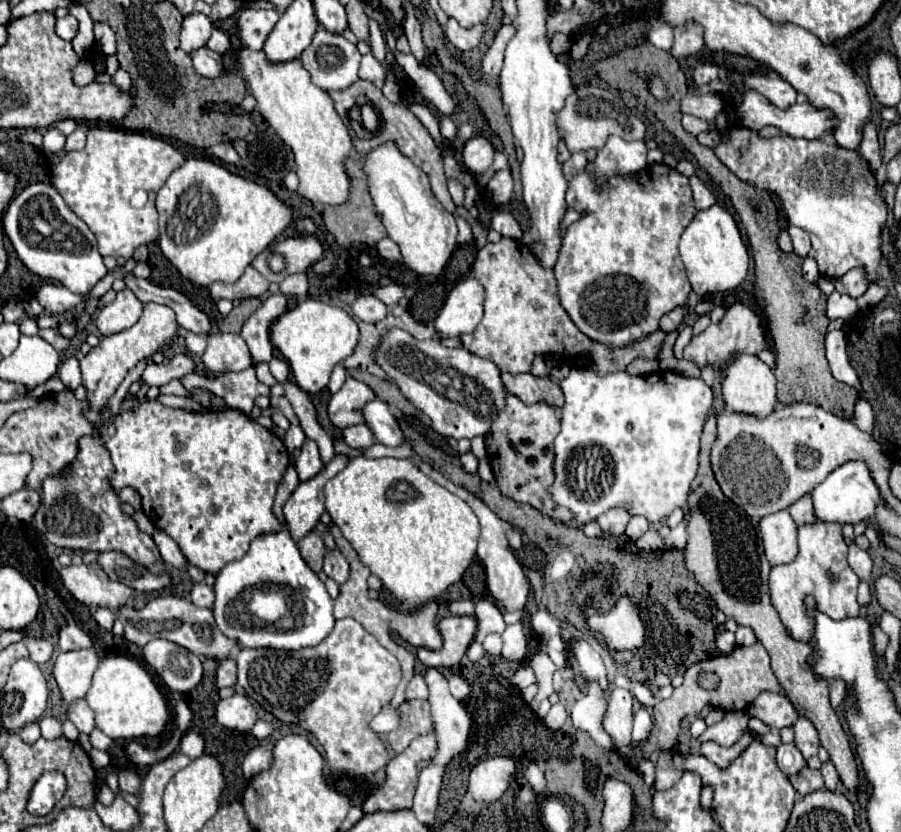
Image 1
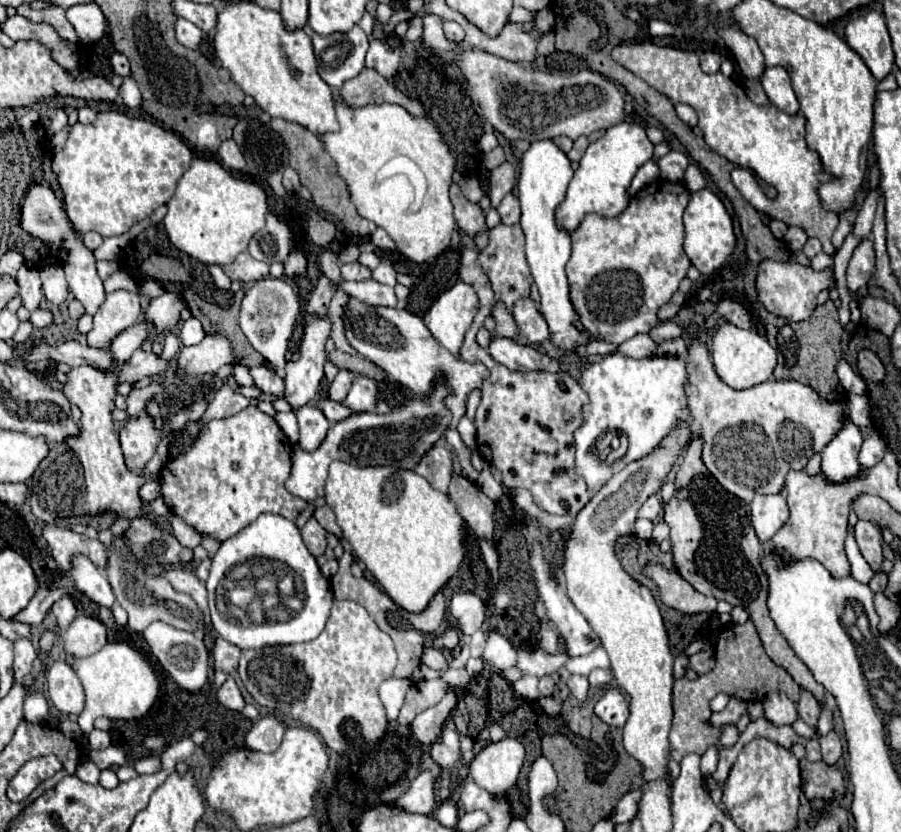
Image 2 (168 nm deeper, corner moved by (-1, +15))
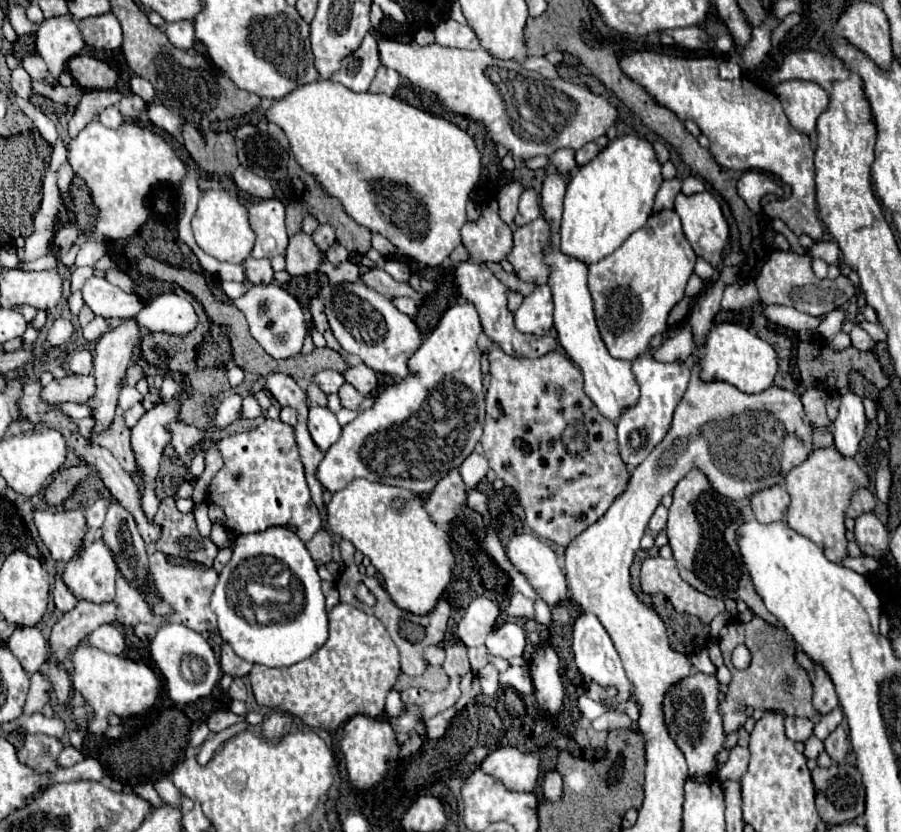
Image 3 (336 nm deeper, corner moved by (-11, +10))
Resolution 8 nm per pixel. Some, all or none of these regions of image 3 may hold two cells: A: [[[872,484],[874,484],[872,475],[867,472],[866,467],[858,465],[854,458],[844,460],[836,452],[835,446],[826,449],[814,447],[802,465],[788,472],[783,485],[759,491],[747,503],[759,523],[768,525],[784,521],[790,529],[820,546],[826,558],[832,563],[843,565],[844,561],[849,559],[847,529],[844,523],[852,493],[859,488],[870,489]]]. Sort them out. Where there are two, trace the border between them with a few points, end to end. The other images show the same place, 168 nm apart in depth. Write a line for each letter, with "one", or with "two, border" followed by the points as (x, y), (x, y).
A: two, border (781, 486), (790, 498), (784, 520)

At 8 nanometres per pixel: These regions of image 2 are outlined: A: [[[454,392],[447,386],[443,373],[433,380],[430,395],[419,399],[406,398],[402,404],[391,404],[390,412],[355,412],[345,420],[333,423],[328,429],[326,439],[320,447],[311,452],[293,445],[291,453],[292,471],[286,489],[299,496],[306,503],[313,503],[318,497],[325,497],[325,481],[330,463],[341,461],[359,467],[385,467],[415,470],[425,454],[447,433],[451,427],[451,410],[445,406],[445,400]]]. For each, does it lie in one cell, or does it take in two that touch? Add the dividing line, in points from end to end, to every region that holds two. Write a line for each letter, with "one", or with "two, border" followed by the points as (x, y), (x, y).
A: one

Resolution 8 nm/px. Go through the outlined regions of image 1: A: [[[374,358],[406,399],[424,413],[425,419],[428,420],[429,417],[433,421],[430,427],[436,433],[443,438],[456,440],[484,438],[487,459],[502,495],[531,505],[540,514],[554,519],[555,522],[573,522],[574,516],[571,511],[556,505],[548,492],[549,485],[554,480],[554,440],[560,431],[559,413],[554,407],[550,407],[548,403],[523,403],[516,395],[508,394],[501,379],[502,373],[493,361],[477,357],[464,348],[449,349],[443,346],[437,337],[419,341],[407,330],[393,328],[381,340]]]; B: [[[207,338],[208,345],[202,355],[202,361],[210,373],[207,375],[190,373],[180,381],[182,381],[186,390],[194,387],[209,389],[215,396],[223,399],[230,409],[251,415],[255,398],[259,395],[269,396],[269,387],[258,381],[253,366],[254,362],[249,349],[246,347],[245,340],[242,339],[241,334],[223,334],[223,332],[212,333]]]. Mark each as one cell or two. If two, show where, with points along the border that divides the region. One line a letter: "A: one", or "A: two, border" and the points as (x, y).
A: two, border (508, 394), (505, 397), (505, 407), (494, 418), (483, 435), (484, 437)
B: two, border (252, 365), (236, 371), (209, 373)

